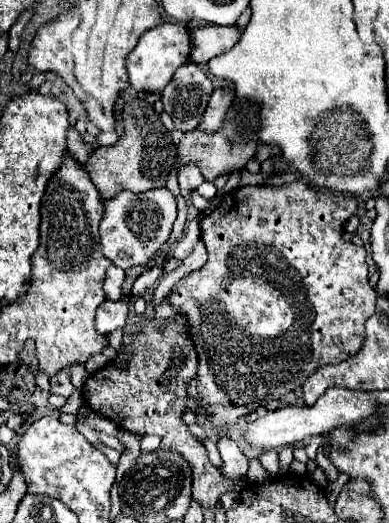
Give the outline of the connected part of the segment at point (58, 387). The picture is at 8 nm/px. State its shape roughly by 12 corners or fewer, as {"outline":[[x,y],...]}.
{"outline":[[68,369],[50,377],[50,391],[68,398],[74,393],[70,387]]}

